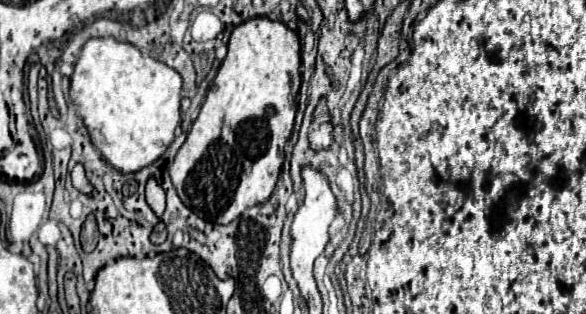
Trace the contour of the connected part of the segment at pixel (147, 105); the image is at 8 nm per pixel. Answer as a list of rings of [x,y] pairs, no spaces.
[[[91,38],[79,54],[75,72],[71,76],[71,100],[83,118],[93,146],[103,158],[119,172],[131,174],[153,164],[163,156],[175,138],[175,130],[181,124],[181,76],[163,62],[143,56],[135,46],[117,42],[113,38]]]

